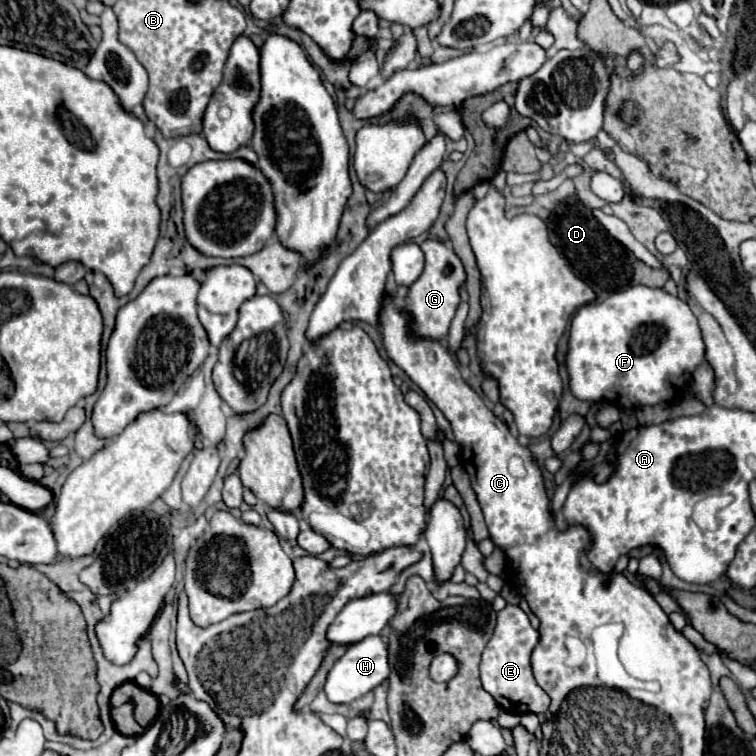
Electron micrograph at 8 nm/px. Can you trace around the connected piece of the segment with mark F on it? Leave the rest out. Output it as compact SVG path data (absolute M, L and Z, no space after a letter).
M635 285L605 301L583 305L569 335L567 371L577 399L609 401L619 407L643 407L675 401L693 369L703 363L705 345L689 305L663 289Z

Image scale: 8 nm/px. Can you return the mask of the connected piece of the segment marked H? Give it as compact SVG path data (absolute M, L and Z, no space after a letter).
M369 635L361 643L353 643L347 653L333 665L325 681L325 693L333 703L351 703L373 691L389 679L389 645L379 635Z

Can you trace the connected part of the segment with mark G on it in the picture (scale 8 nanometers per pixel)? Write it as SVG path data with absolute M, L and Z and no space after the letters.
M427 239L421 243L421 251L425 251L425 269L421 277L409 287L403 309L413 319L413 331L419 337L443 339L449 331L451 319L455 317L459 305L459 287L465 283L465 271L453 249L445 247L437 239Z

